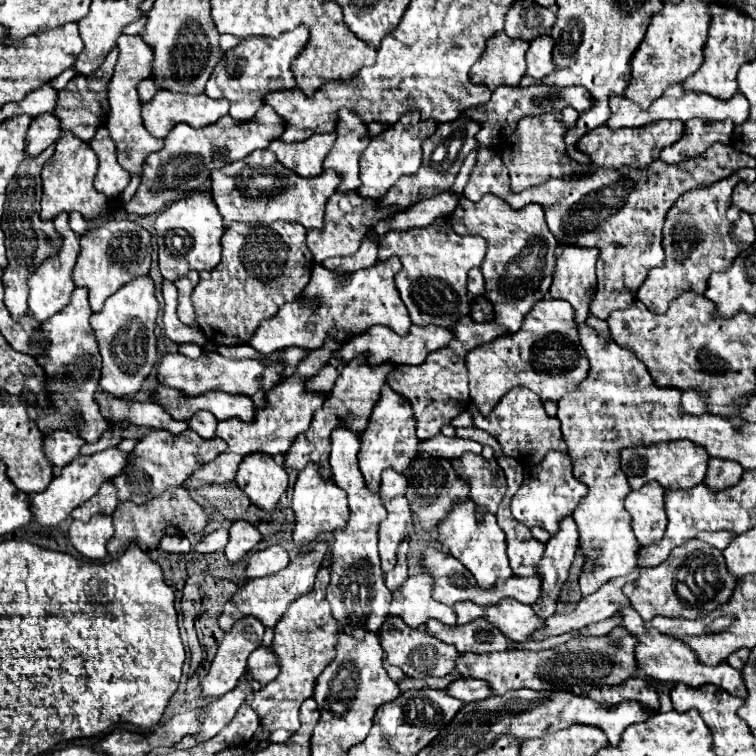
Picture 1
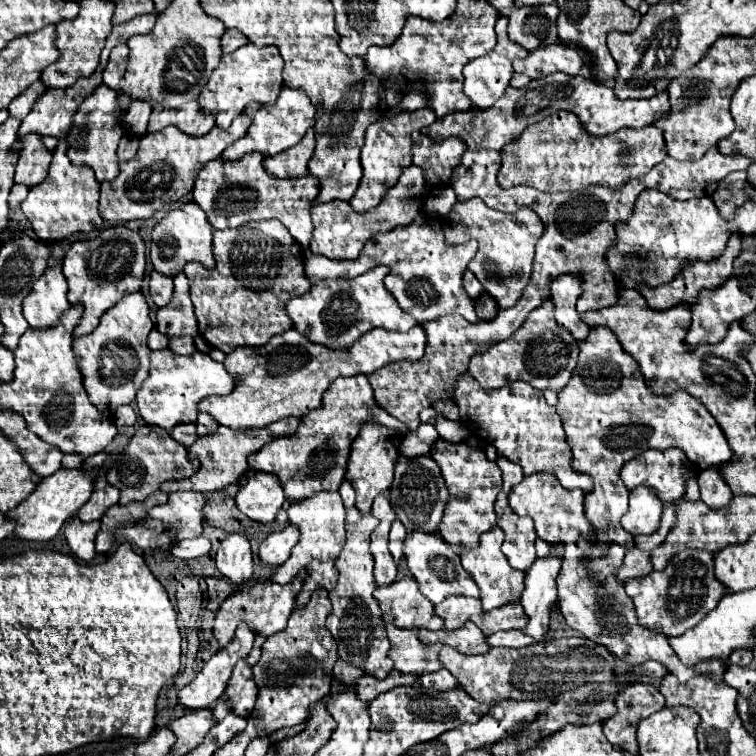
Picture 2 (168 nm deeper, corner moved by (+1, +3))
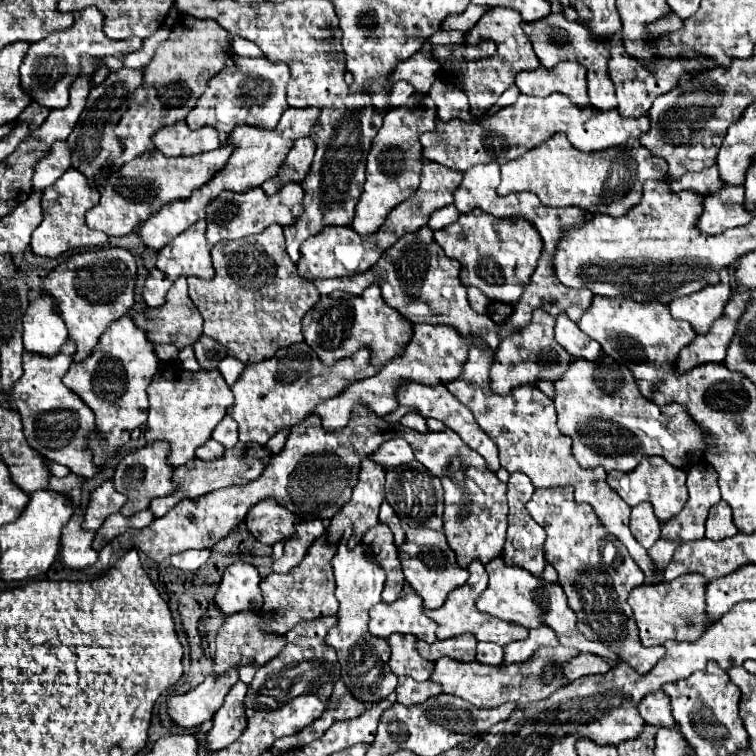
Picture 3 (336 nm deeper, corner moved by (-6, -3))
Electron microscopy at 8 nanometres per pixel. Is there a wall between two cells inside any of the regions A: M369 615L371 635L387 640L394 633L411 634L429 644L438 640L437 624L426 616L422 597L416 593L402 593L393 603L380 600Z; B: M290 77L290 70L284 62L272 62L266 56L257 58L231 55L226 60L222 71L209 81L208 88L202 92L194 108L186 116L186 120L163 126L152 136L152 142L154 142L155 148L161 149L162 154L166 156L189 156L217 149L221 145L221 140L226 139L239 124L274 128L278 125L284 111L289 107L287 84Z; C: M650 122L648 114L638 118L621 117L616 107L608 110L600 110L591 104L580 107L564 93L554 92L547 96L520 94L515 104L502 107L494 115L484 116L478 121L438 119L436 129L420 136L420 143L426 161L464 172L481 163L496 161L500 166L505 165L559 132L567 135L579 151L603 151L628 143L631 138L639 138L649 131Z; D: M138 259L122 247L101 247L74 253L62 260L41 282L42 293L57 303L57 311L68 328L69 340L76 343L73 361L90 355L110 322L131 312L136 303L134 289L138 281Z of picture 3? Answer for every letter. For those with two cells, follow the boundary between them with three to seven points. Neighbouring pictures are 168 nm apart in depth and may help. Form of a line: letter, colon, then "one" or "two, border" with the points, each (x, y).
A: one
B: two, border (186, 120), (185, 122), (191, 129), (204, 125), (211, 126), (221, 139)
C: one
D: one

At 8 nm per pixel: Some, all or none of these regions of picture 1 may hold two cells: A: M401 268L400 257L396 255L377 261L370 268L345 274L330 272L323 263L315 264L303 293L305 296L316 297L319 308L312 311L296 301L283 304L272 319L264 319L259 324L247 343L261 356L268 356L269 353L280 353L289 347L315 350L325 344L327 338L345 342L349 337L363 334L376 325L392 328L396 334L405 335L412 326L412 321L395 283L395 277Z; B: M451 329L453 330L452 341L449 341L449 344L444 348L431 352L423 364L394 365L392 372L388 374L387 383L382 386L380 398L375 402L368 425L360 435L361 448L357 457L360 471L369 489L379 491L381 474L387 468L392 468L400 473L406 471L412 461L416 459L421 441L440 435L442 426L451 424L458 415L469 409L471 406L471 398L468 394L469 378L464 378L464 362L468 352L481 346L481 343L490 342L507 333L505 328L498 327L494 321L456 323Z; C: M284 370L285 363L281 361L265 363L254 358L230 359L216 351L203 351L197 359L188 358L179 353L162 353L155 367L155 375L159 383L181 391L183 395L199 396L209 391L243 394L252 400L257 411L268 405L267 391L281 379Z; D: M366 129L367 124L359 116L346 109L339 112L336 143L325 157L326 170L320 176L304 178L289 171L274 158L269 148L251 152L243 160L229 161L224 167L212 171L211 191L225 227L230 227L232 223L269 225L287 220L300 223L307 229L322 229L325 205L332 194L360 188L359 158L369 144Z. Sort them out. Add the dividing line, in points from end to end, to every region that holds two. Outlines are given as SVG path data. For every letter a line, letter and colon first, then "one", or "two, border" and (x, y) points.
A: one
B: two, border (387, 382), (411, 404), (412, 415), (416, 420), (415, 433), (420, 441)
C: one
D: two, border (326, 170), (333, 170), (339, 176), (338, 190)

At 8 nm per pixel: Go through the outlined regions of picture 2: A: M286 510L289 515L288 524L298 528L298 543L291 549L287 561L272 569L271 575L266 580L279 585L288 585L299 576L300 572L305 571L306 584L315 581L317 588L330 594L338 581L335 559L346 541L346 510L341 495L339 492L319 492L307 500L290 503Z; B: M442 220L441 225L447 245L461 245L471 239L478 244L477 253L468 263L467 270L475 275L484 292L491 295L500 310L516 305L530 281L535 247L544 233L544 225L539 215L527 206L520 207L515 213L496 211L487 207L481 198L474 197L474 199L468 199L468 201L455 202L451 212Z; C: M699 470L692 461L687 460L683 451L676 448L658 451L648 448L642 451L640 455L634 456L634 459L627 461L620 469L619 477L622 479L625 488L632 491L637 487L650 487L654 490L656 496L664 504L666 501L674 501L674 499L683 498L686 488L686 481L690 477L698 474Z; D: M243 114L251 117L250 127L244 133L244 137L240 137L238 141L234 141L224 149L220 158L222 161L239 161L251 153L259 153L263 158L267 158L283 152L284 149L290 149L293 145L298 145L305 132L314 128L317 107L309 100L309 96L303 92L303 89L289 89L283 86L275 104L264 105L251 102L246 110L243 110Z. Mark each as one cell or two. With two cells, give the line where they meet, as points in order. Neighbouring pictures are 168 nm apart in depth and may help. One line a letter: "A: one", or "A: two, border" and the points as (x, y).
A: one
B: one
C: one
D: one

